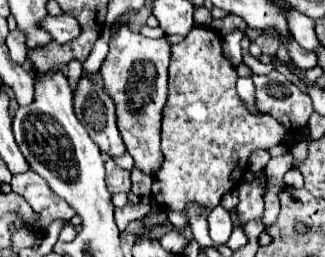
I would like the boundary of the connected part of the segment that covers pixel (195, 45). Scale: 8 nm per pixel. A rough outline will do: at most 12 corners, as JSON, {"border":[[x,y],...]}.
{"border":[[222,37],[172,45],[160,209],[212,209],[286,129],[246,109]]}

